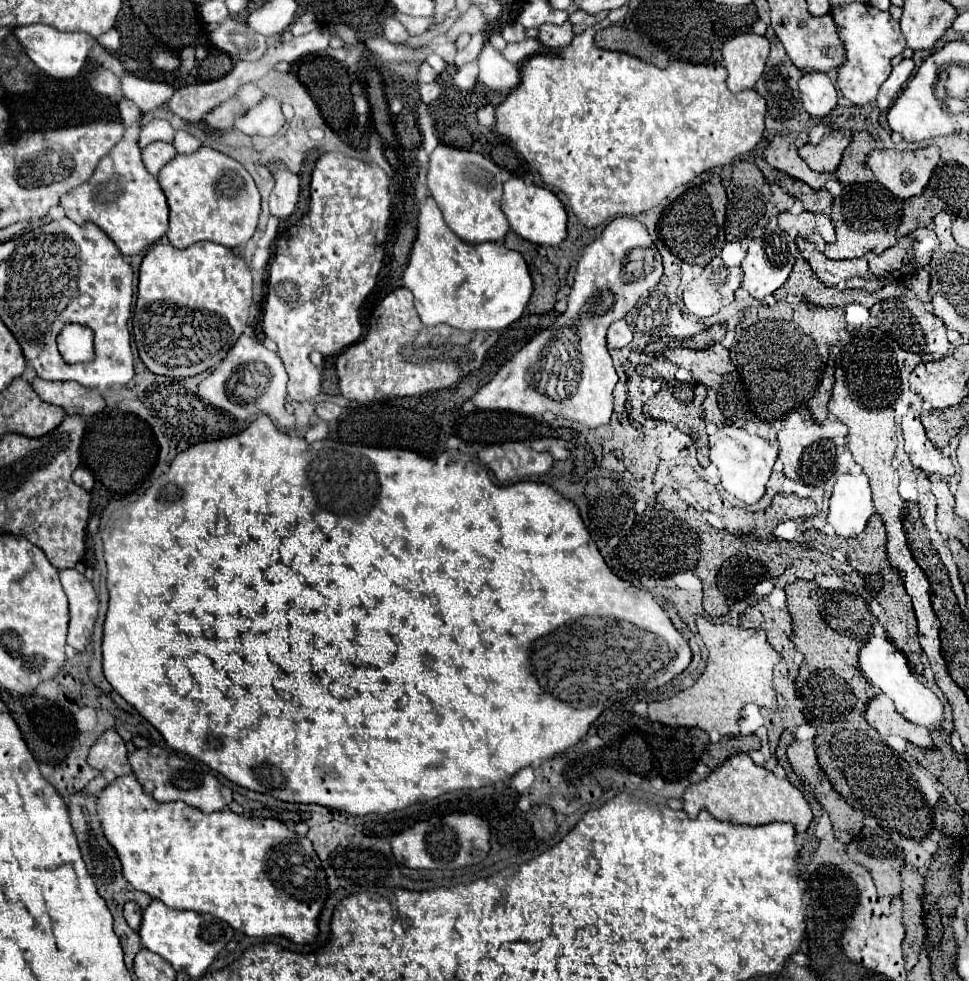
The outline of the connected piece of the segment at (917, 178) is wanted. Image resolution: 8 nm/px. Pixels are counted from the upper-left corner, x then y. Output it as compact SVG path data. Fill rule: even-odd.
M925 147L925 149L917 149L917 151L899 151L899 149L881 149L879 151L879 149L875 149L867 157L867 165L873 171L873 175L877 177L877 181L881 185L885 185L885 189L889 189L895 197L901 197L901 199L911 199L915 195L921 195L923 189L927 187L937 163L939 163L939 147Z

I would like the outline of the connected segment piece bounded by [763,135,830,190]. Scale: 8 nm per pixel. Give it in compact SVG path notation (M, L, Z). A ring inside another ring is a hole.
M775 135L769 143L769 147L763 151L763 157L773 169L795 177L815 190L824 187L830 176L827 173L813 173L809 169L809 165L797 153L793 135ZM811 181L817 181L817 183L811 183Z

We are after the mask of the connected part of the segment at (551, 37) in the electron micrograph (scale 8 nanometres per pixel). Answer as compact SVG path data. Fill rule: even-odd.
M565 21L563 25L541 25L539 27L539 35L537 41L553 51L565 49L565 45L569 45L569 41L573 39L573 29L571 23Z

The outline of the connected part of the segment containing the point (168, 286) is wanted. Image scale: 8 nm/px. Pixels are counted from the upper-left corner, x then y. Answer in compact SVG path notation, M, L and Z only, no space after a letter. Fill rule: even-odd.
M155 243L139 269L133 335L143 365L155 375L193 377L217 367L247 327L251 269L231 249L195 243L187 249Z

